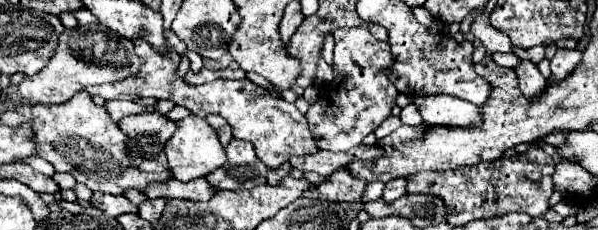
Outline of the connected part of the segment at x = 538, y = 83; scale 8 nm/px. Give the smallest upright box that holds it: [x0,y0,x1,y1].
[514,61,548,99]

